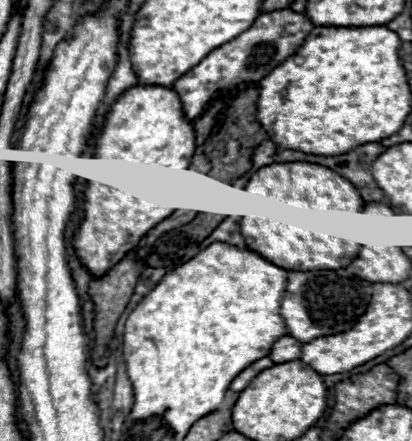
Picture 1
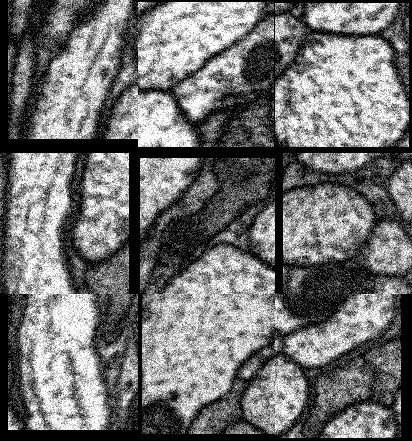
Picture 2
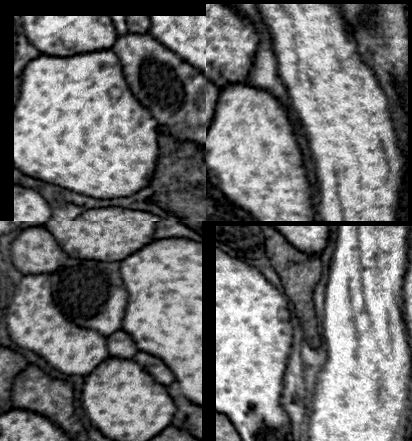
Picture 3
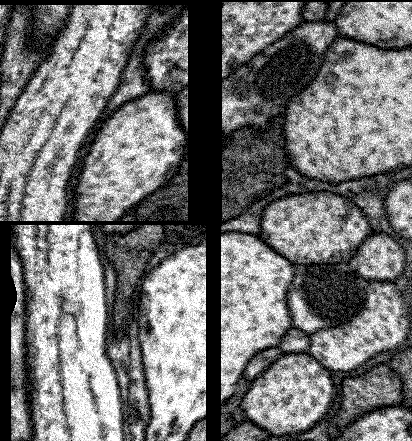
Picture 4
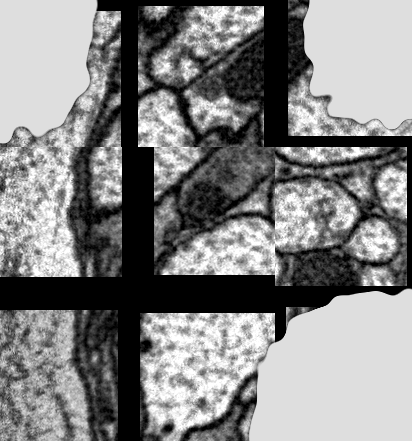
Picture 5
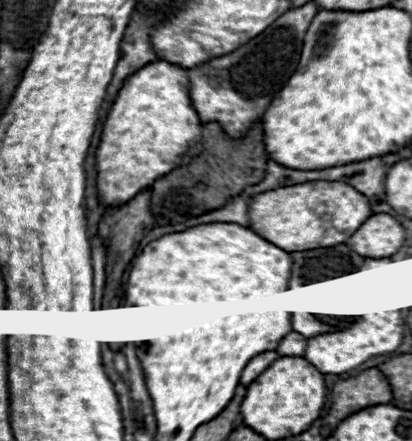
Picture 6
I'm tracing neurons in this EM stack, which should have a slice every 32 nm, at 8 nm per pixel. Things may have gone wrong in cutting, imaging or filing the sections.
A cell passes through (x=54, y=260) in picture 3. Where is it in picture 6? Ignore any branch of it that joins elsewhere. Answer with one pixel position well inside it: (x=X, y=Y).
(x=380, y=238)

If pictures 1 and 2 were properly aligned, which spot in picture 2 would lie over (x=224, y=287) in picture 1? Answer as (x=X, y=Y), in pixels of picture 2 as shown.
(x=224, y=292)

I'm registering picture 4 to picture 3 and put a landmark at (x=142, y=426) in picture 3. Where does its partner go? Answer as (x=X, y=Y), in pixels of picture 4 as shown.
(x=274, y=417)

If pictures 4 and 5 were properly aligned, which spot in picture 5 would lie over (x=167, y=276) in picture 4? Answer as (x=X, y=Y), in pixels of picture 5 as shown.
(x=182, y=263)

